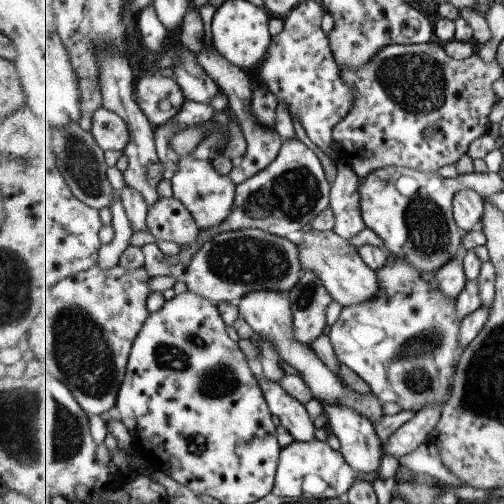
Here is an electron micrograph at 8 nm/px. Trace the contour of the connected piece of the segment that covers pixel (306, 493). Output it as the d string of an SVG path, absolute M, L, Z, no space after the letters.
M295 440L293 444L282 448L273 494L279 498L345 499L345 495L357 480L366 480L369 484L373 484L379 478L378 473L365 474L365 472L355 470L347 462L343 453L333 450L327 442Z

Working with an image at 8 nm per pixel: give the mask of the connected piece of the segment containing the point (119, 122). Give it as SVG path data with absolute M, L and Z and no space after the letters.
M104 107L94 112L90 131L104 151L124 151L131 140L127 122Z

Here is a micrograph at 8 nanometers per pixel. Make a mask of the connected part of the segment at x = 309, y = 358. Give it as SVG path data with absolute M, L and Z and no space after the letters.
M271 290L249 292L247 296L241 298L238 307L240 316L251 324L254 332L259 334L261 339L265 338L267 342L275 344L279 354L283 356L283 360L295 368L303 380L309 384L311 392L313 392L313 399L316 399L321 404L337 404L337 406L343 404L347 408L353 408L361 416L369 418L373 423L381 420L386 415L383 412L383 402L379 400L375 393L359 394L359 392L355 392L347 384L343 384L341 378L325 364L324 360L317 356L312 346L301 344L297 340L295 330L293 330L295 326L293 326L292 302L287 293L281 292L281 290L275 290L275 292Z

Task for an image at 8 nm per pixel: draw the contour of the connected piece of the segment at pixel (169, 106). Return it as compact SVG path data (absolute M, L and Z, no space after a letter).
M157 72L139 73L135 98L154 127L163 126L177 116L186 101L179 83Z

